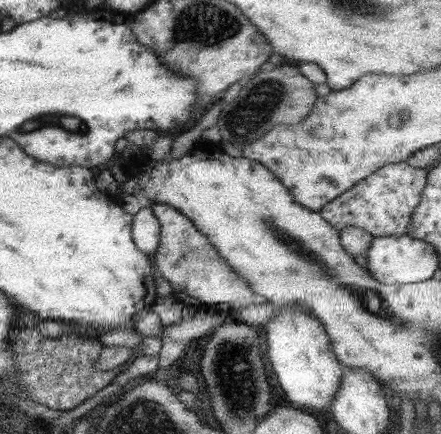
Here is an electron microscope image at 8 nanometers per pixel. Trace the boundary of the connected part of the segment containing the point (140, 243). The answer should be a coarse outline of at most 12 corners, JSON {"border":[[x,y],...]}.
{"border":[[149,207],[133,215],[131,238],[138,252],[154,257],[159,223]]}

